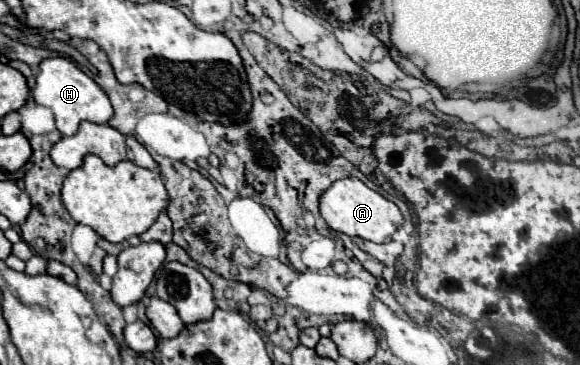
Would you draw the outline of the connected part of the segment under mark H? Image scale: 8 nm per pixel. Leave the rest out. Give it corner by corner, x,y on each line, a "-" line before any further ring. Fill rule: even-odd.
53,57
53,59
41,61
39,69
41,73
37,75
35,89
31,91
33,99
37,105
45,105
53,111
57,129
63,135
73,135
81,121
103,125
113,117
113,107
107,93
91,77
87,77
73,61
65,57

